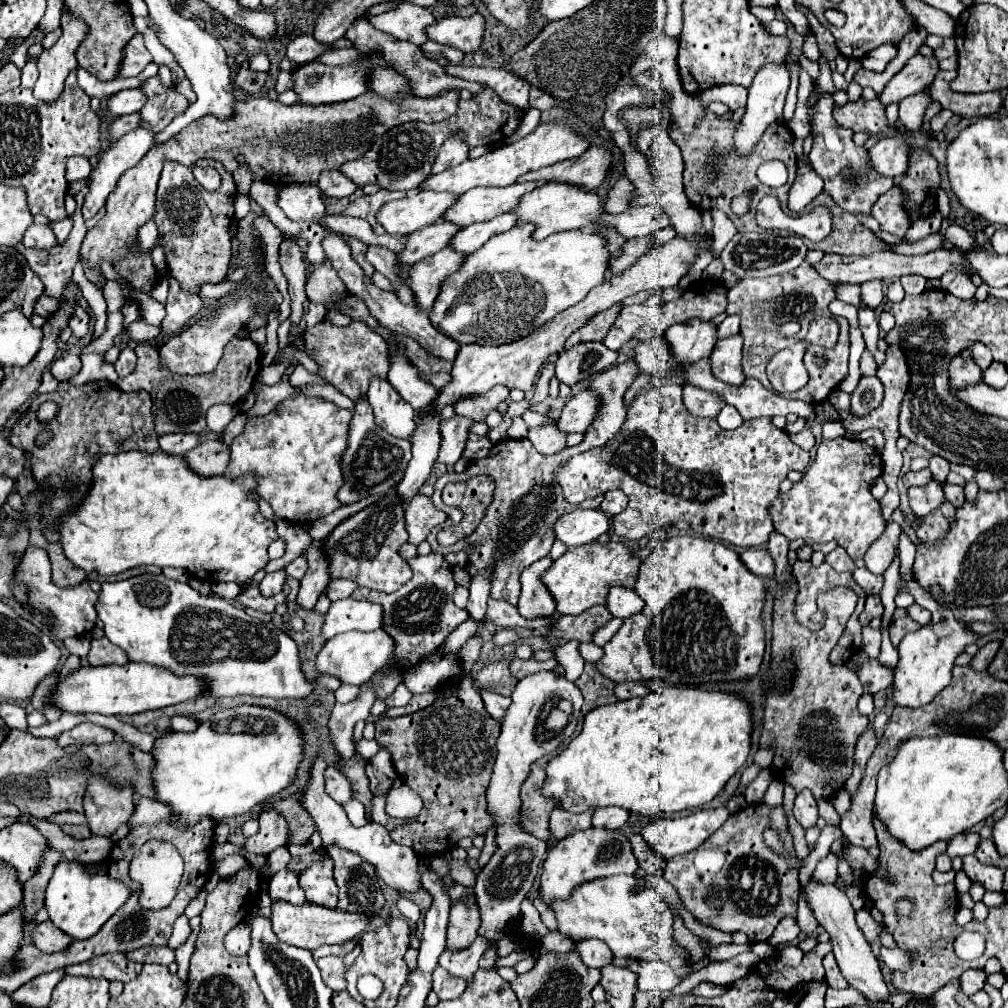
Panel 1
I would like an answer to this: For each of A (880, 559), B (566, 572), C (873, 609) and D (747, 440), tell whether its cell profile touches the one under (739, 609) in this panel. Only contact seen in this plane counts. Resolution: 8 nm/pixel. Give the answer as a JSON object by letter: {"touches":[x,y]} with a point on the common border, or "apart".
{"A":"apart","B":{"touches":[637,574]},"C":"apart","D":{"touches":[716,540]}}

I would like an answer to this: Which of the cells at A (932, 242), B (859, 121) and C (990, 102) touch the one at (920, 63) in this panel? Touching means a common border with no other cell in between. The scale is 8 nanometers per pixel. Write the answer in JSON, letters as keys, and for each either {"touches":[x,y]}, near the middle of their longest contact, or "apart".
{"A":"apart","B":{"touches":[880,102]},"C":{"touches":[934,77]}}

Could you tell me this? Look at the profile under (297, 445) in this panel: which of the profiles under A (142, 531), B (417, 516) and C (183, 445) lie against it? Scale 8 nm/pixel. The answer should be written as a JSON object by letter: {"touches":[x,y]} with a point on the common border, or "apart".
{"A":{"touches":[245,473]},"B":"apart","C":"apart"}

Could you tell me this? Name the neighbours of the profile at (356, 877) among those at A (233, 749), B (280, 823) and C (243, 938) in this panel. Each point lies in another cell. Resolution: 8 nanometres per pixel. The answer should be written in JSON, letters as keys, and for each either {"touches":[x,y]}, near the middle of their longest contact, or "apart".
{"A":"apart","B":"apart","C":"apart"}

